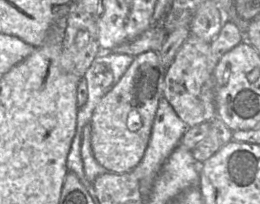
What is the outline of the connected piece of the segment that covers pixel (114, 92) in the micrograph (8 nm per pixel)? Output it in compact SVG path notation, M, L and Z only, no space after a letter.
M149 50L137 55L120 80L95 107L90 121L92 152L97 162L108 171L129 172L142 160L163 96L166 70L161 64L159 51Z

